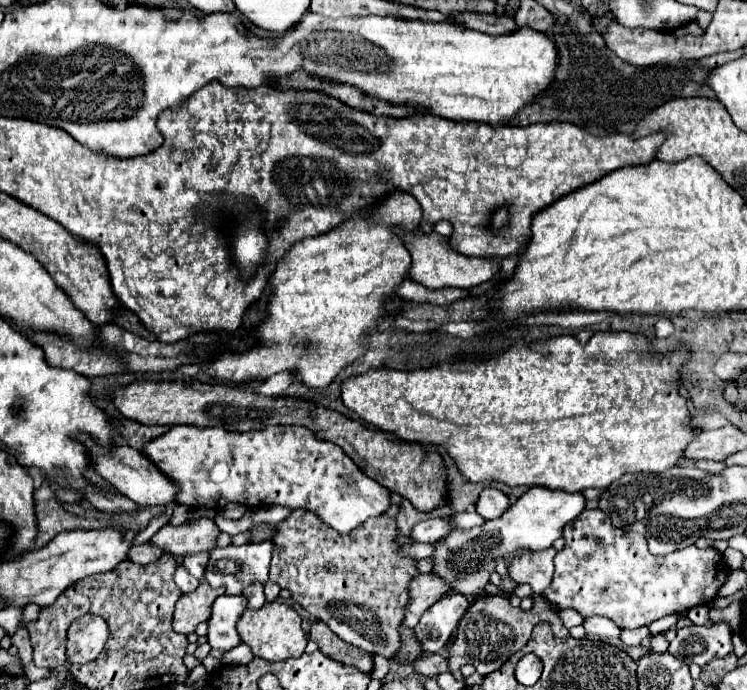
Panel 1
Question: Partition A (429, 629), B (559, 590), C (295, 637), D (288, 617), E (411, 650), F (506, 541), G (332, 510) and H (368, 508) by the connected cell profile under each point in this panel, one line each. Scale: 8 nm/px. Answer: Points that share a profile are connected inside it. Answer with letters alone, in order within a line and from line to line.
A
B
C D
E
F
G H

